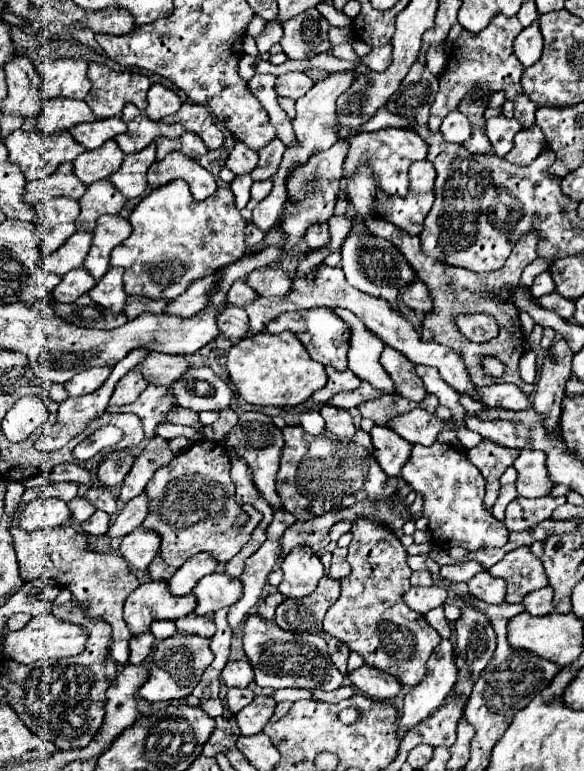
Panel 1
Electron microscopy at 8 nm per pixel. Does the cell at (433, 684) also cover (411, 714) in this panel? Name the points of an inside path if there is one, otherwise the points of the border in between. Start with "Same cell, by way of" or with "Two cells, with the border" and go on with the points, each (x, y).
Same cell, by way of (423, 699)

